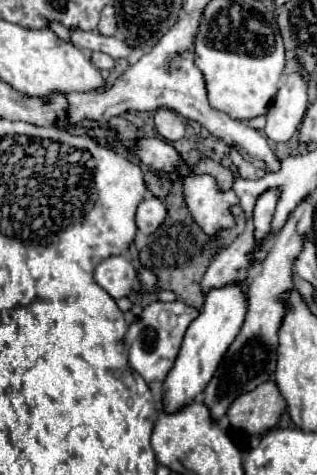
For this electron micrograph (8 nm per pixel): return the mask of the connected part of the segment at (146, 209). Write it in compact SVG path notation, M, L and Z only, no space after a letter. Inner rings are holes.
M149 194L137 208L137 228L143 234L153 234L165 220L165 216L167 216L167 208L163 200Z

